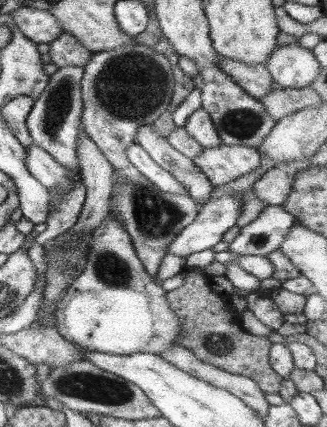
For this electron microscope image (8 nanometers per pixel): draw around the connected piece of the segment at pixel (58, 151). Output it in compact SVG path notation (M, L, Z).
M61 66L50 76L45 90L34 99L33 106L27 115L26 126L33 144L44 148L63 168L72 172L68 184L49 190L48 212L52 213L66 197L66 194L77 184L82 183L80 166L77 158L79 133L82 129L82 92L80 82L84 75L83 66Z

